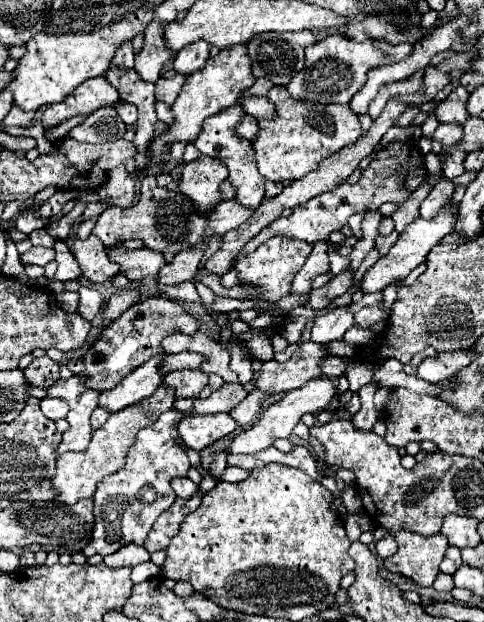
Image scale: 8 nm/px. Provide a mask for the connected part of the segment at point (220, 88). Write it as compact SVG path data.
M247 44L227 46L217 56L211 56L203 70L199 70L187 78L179 98L173 104L175 122L169 126L169 130L161 138L153 140L151 158L161 156L165 152L167 144L173 144L179 140L181 142L193 142L195 136L199 136L199 132L201 132L203 120L209 116L215 116L223 108L235 104L239 94L249 90L251 84L255 84L255 76L253 76L253 68L251 68L251 58L247 54Z

